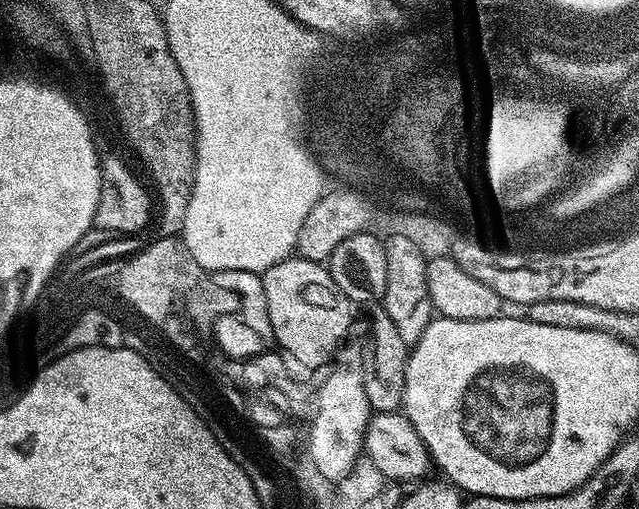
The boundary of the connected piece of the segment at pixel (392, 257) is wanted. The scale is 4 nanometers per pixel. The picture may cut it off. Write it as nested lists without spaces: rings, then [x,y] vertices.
[[[400,236],[385,238],[384,252],[386,253],[386,293],[382,306],[390,321],[394,321],[402,341],[406,341],[410,349],[420,340],[422,333],[426,333],[426,325],[430,325],[434,318],[434,308],[426,285],[428,259],[424,258],[409,238]]]

